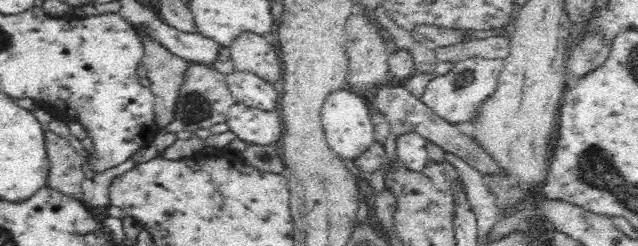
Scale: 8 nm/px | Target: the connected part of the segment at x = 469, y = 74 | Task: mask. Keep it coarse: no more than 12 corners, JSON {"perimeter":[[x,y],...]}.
{"perimeter":[[472,55],[428,81],[423,103],[463,126],[492,94],[502,57]]}

